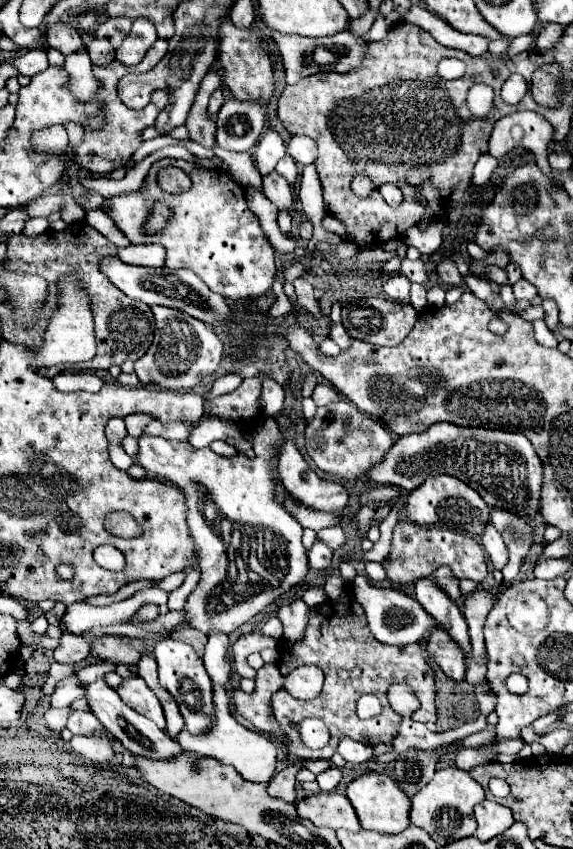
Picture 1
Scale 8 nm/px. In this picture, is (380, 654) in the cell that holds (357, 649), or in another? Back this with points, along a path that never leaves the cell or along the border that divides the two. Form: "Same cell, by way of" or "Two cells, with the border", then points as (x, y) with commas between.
Same cell, by way of (368, 655)

